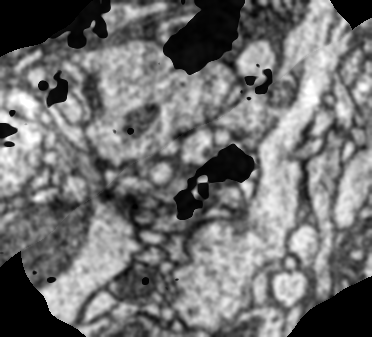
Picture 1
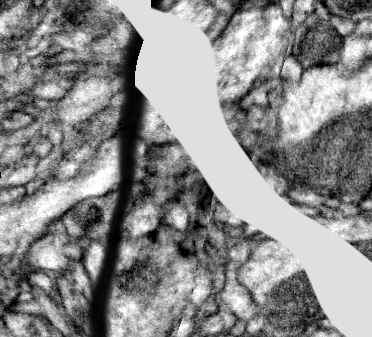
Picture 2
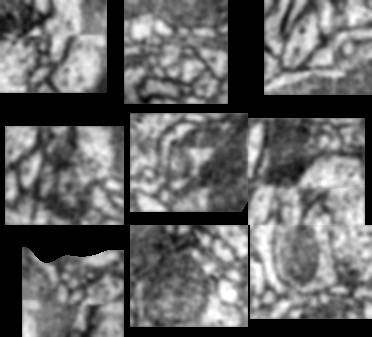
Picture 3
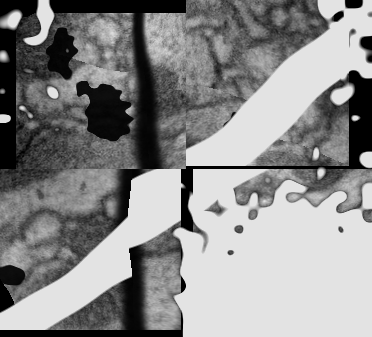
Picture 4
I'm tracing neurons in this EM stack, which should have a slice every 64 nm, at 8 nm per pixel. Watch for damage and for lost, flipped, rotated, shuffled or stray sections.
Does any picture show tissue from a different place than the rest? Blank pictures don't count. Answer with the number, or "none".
none

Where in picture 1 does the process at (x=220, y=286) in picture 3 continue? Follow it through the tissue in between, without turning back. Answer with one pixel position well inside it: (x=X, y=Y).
(x=69, y=107)

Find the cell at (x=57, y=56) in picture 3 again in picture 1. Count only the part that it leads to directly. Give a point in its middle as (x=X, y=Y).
(x=151, y=255)

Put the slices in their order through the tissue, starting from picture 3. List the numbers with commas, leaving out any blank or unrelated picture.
3, 4, 2, 1

